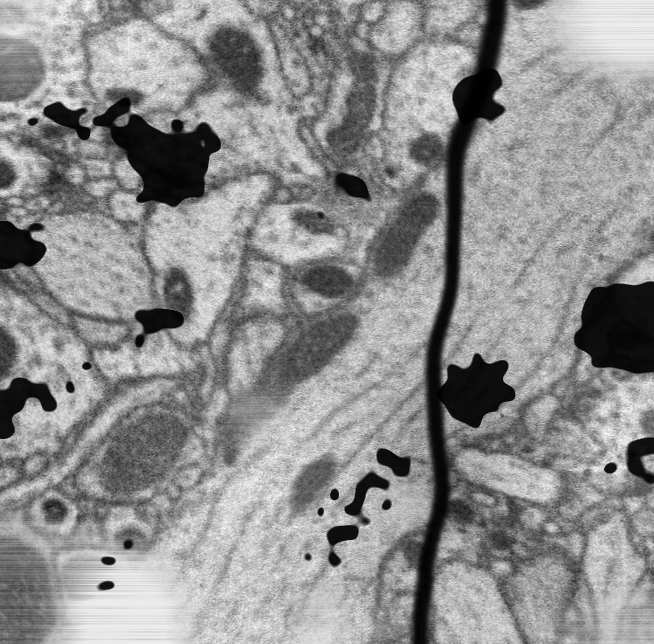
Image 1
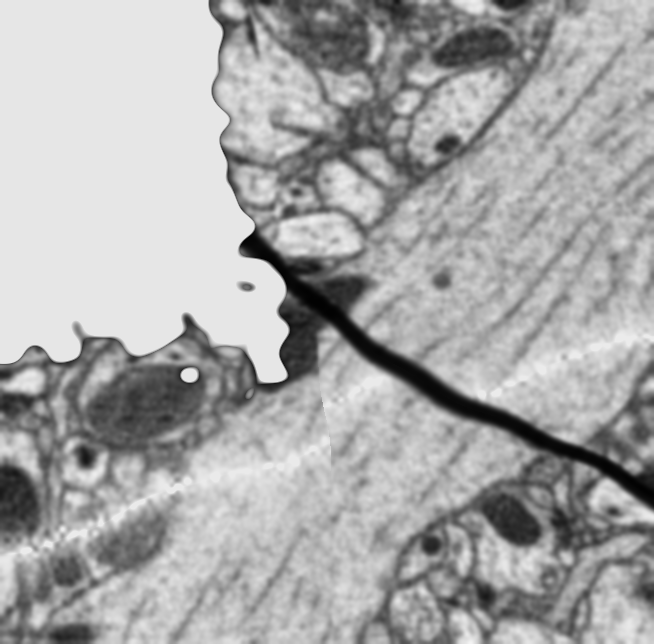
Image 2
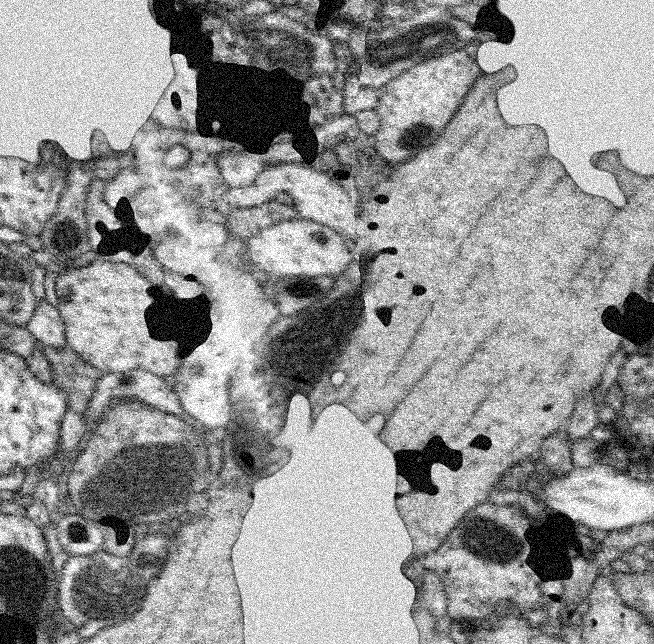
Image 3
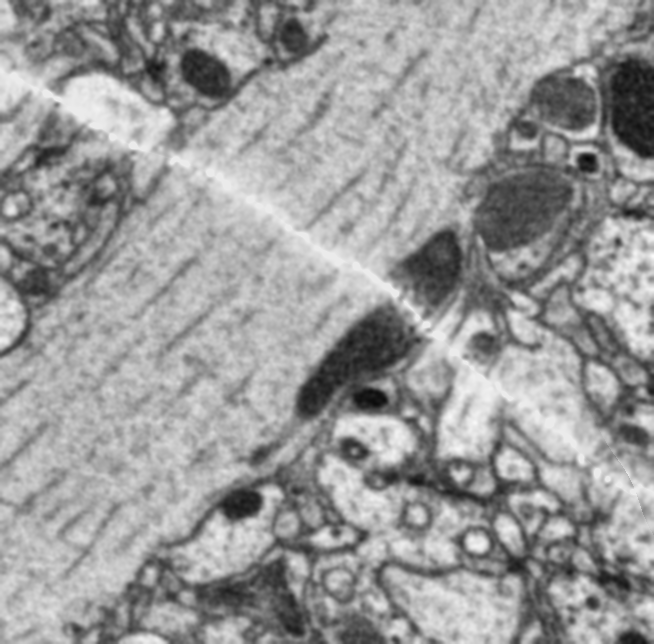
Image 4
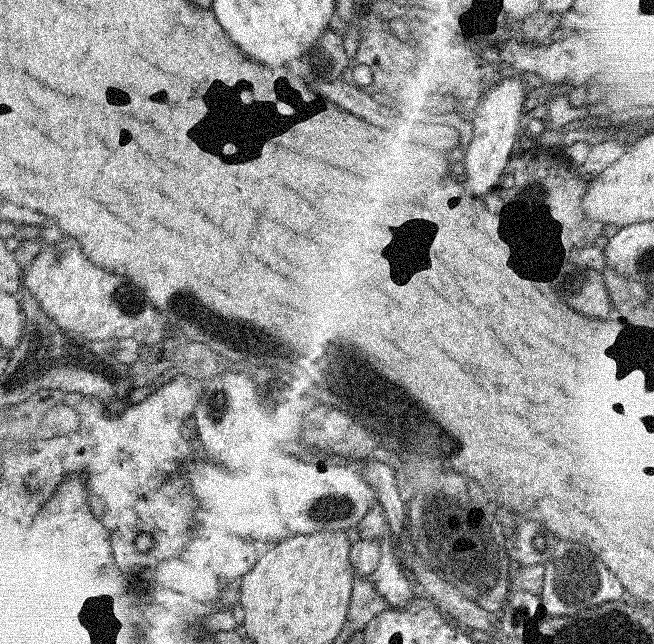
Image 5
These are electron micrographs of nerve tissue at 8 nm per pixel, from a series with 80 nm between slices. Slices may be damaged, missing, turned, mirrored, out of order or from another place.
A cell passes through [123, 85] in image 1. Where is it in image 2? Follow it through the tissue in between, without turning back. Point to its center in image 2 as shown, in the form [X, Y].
[236, 96]

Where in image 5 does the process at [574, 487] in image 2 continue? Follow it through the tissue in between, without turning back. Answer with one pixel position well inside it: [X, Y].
[442, 137]

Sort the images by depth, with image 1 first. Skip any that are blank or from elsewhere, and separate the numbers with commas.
1, 5, 4, 3, 2

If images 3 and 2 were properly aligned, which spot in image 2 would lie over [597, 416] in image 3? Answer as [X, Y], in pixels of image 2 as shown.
[611, 451]

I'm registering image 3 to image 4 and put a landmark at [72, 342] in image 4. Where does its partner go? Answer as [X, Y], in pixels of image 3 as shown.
[596, 273]

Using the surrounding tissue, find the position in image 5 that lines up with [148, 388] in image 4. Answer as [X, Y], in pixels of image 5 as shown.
[223, 182]

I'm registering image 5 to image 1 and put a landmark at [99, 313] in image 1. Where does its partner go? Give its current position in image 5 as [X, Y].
[344, 596]

